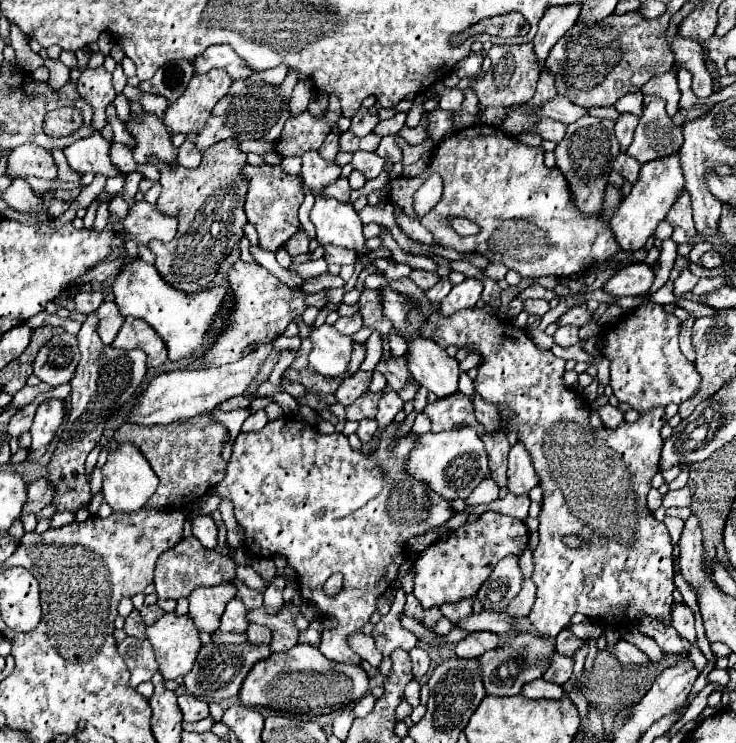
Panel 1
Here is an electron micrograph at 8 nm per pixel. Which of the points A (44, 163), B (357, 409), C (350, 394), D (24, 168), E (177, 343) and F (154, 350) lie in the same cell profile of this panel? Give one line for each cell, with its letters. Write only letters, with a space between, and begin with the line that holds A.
A D
B
C
E
F

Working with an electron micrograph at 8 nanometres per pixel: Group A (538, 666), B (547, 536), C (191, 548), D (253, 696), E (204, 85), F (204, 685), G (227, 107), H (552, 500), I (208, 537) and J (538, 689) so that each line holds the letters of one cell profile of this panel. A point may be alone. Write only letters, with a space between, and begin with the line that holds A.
A
B H
C
D
E
F
G
I
J

